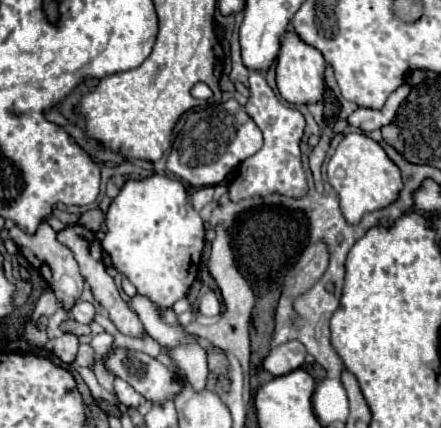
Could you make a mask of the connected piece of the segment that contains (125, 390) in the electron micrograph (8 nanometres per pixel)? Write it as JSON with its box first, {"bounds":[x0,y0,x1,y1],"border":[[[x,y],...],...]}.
{"bounds":[114,378,138,408],"border":[[[116,378],[114,382],[114,392],[116,392],[116,398],[124,404],[124,406],[134,406],[138,408],[138,392],[124,380]]]}

